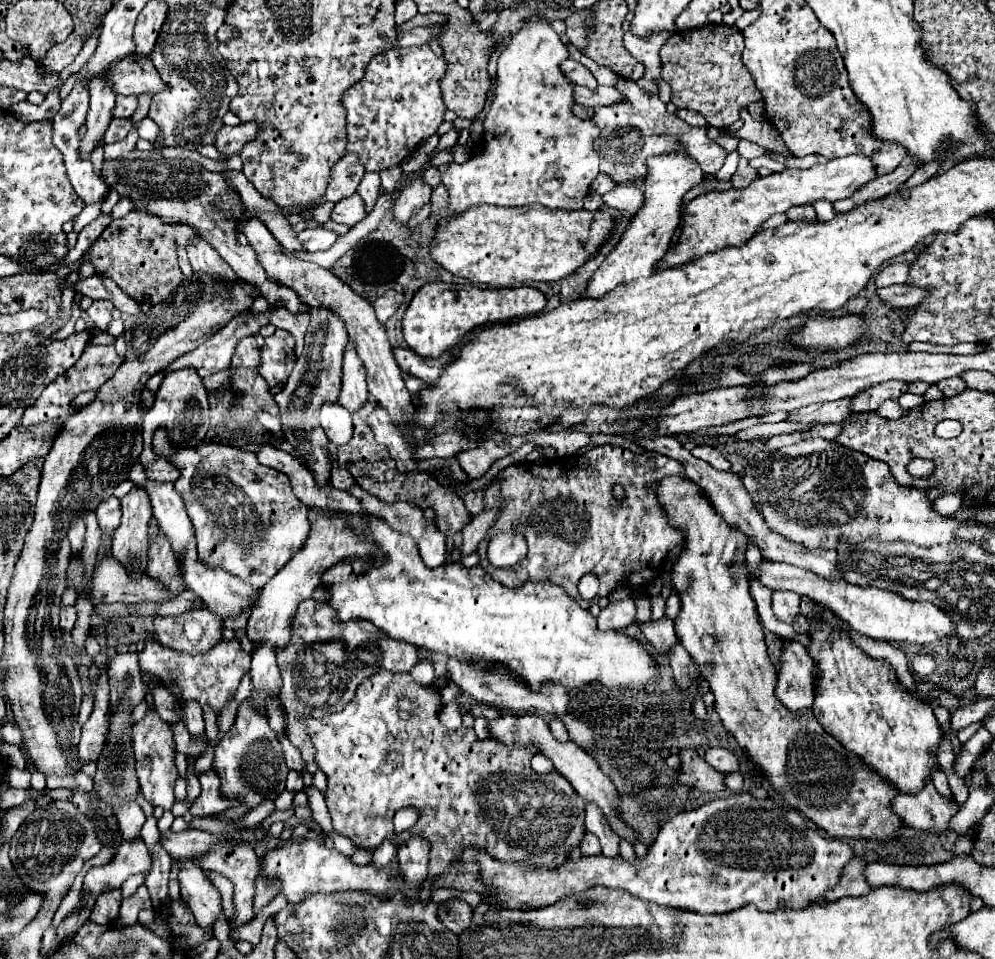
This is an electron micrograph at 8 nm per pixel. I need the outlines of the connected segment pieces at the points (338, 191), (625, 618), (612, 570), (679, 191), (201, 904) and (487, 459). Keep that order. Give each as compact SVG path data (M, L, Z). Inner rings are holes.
M345 155L341 161L337 161L331 169L331 177L329 177L329 185L325 189L325 195L321 201L309 205L307 209L313 209L313 207L319 207L327 201L331 203L337 203L345 197L351 197L355 191L357 191L357 185L363 177L365 169L363 165L359 165L359 159L355 159L355 155Z
M625 599L625 601L613 601L609 603L597 617L597 621L605 623L605 631L607 629L627 629L633 621L635 621L635 603L633 599Z
M603 445L589 449L583 455L573 455L573 457L555 457L555 459L545 459L535 461L535 463L519 463L511 465L501 471L499 481L491 483L485 491L469 491L463 493L461 499L465 507L469 509L471 515L479 515L485 509L493 509L493 505L499 509L499 519L487 533L487 537L479 543L477 553L479 553L479 565L499 583L517 587L525 581L549 581L559 585L569 597L577 599L577 583L583 575L593 573L599 577L599 597L605 597L609 591L613 591L617 585L629 585L629 587L647 587L645 583L651 583L657 575L663 573L663 563L667 553L683 541L683 531L671 527L667 513L659 505L659 499L655 491L655 484L659 483L667 475L681 475L685 477L685 469L679 461L647 451L647 453L633 453L623 447L613 447L613 445ZM613 485L621 485L625 489L625 497L621 503L613 497ZM497 531L517 531L523 533L529 553L527 557L507 569L495 569L487 561L487 545L493 533Z
M683 147L675 153L663 153L647 159L647 175L643 183L645 201L639 207L639 211L631 217L615 249L605 257L601 267L589 279L589 285L587 285L589 297L603 297L607 291L615 289L621 283L635 281L639 277L649 277L653 273L653 267L669 249L671 237L681 221L683 195L695 185L699 185L703 179L705 179L705 173L697 165L697 161L689 157L687 151L683 151Z
M191 859L181 861L179 885L181 885L181 895L191 907L197 925L211 929L215 917L221 911L221 895L217 887L203 875L203 869Z
M495 433L495 437L487 437L479 449L459 453L459 463L471 479L481 479L495 461L515 453L523 443L535 443L535 439L537 433L527 433L523 437L499 437L499 433Z

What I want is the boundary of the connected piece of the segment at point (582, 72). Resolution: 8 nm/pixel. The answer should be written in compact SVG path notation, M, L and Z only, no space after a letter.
M565 59L559 69L561 69L561 73L563 73L571 83L585 85L585 87L589 87L589 89L595 89L595 87L597 87L597 81L595 81L595 77L591 75L591 71L589 71L585 65L581 65L581 63L573 61L573 59Z

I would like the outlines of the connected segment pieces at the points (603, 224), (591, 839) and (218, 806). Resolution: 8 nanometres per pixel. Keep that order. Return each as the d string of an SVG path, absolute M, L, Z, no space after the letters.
M473 205L459 215L439 221L437 233L431 241L431 257L449 273L469 279L473 283L483 283L491 287L519 287L527 281L557 281L561 277L567 277L601 249L611 229L613 219L607 211L553 211L543 205L529 205L523 209Z
M587 833L585 839L581 841L581 855L583 857L591 857L591 855L599 855L601 853L601 845L599 845L599 839L593 835L593 833Z
M209 769L205 775L201 775L199 781L201 781L201 795L195 799L195 803L189 809L189 813L193 817L213 815L213 813L221 813L229 807L239 807L241 805L237 801L229 801L229 799L219 795L219 777L215 777L213 769Z

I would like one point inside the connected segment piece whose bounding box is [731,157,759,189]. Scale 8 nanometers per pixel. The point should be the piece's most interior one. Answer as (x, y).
(745, 173)

